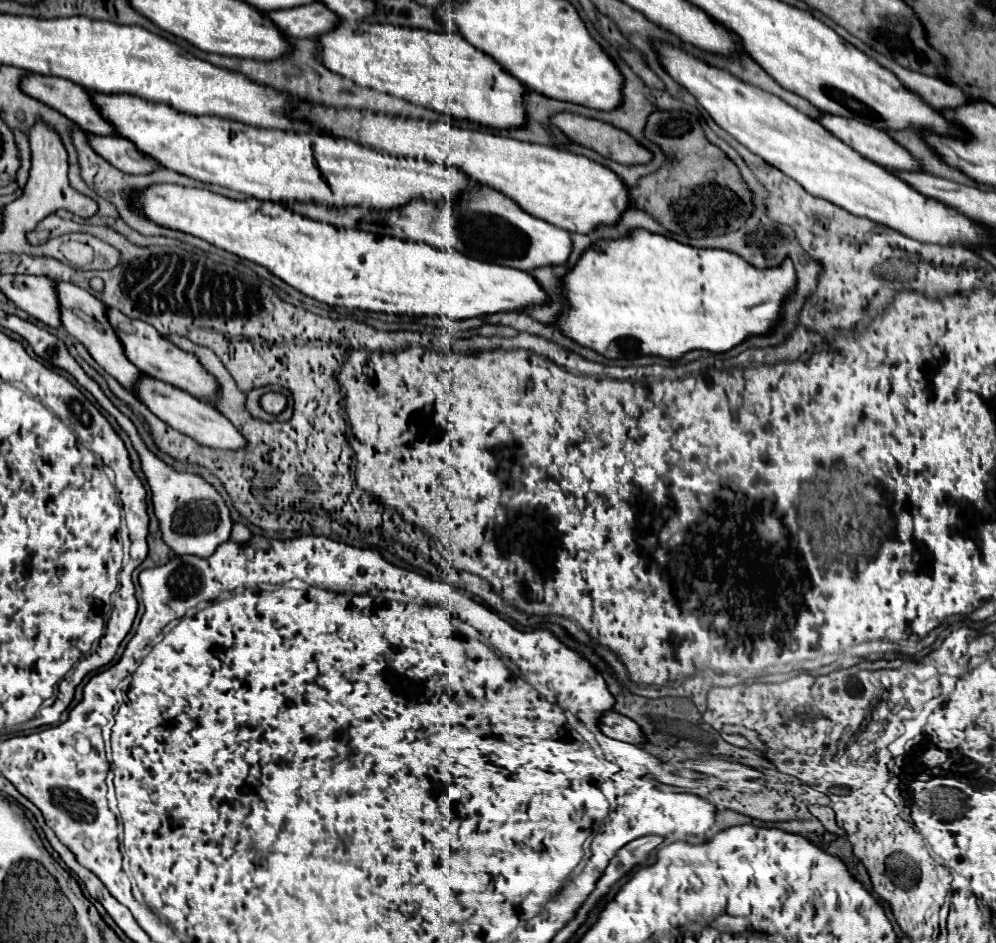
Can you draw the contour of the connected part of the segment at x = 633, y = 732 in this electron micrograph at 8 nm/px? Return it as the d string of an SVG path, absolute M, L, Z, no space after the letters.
M606 710L600 716L598 728L608 738L614 738L614 740L620 740L620 742L640 744L644 740L644 734L642 734L640 726L630 718L624 718L622 714L616 714L614 710Z

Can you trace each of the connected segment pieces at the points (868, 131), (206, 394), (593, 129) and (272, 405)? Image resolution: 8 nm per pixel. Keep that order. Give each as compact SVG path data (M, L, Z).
M832 114L818 118L818 122L822 126L828 126L828 130L838 138L844 138L844 142L852 146L856 152L864 154L872 162L880 162L880 166L886 166L894 172L922 170L920 164L914 160L914 156L884 130L878 130L854 118L840 118Z
M108 308L108 322L112 322L112 330L116 330L116 336L120 338L120 344L124 348L126 358L140 372L154 376L154 378L160 378L160 380L164 380L164 382L180 388L180 390L186 390L188 394L192 394L194 398L200 398L204 402L212 402L216 398L218 384L202 368L202 364L192 354L180 350L178 346L168 342L164 336L160 336L150 324L146 324L144 320L132 320L114 308Z
M570 112L556 114L552 122L574 142L602 156L608 156L620 164L648 164L654 156L646 146L642 146L630 134L624 134L624 130L608 122L584 118Z
M264 394L258 402L268 414L280 414L286 408L286 398L282 398L282 394Z

